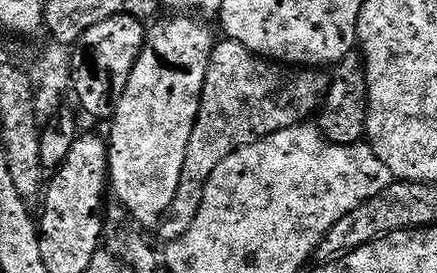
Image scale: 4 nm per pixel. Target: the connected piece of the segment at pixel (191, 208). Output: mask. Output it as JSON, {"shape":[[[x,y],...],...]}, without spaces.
{"shape":[[[221,40],[213,47],[213,55],[209,61],[209,67],[207,68],[207,76],[205,77],[205,83],[203,84],[203,92],[201,93],[201,103],[199,104],[199,112],[197,113],[197,123],[195,128],[191,132],[191,140],[187,144],[187,160],[183,160],[183,176],[181,177],[181,183],[179,184],[179,192],[175,194],[175,200],[169,213],[161,219],[161,225],[159,227],[159,233],[161,233],[162,243],[168,244],[170,242],[177,242],[187,232],[187,228],[191,228],[191,224],[195,220],[195,216],[199,212],[199,204],[203,204],[203,194],[197,194],[197,190],[201,190],[201,182],[207,184],[207,180],[211,176],[211,172],[215,172],[215,168],[219,168],[219,164],[223,164],[227,160],[227,156],[231,156],[239,148],[244,146],[256,147],[259,140],[263,140],[267,136],[271,136],[275,132],[283,132],[287,128],[292,126],[299,126],[310,121],[309,118],[320,111],[326,94],[329,92],[329,83],[331,81],[330,75],[321,68],[294,68],[288,64],[278,64],[272,60],[266,60],[259,54],[253,54],[243,44],[232,40]]]}

